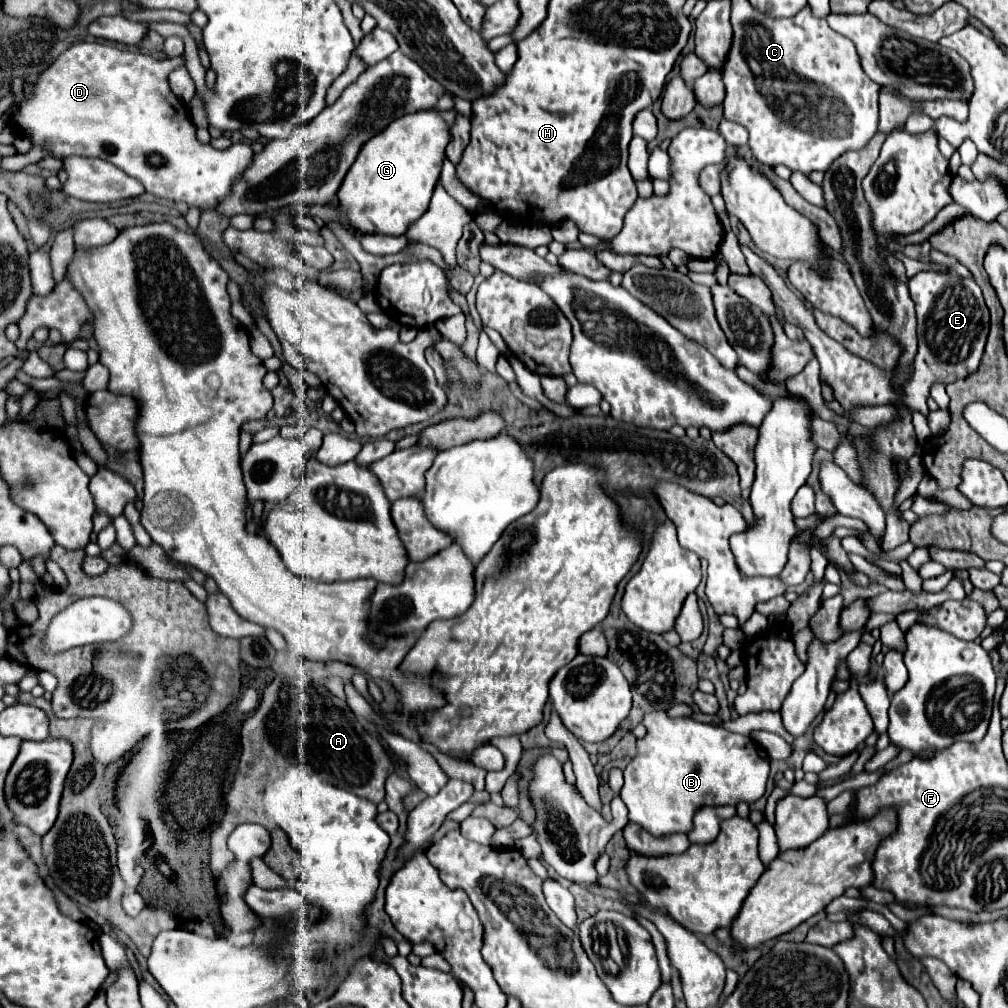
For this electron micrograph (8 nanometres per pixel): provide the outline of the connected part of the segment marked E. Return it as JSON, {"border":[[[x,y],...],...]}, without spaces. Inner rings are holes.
{"border":[[[918,272],[910,282],[910,296],[918,314],[918,354],[914,360],[914,376],[908,382],[908,406],[924,416],[930,414],[926,398],[932,382],[956,382],[976,372],[984,354],[990,328],[990,312],[984,304],[982,290],[974,278],[958,278],[956,274]]]}

